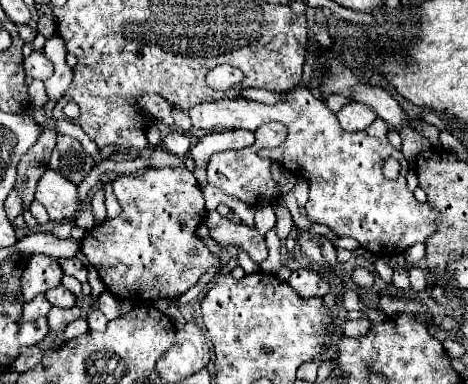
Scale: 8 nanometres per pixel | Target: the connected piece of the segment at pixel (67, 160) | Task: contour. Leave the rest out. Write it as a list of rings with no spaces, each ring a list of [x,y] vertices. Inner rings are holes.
[[[58,135],[58,143],[52,151],[52,169],[56,169],[68,181],[78,185],[92,171],[92,167],[94,167],[94,161],[84,151],[80,141],[68,135]]]

